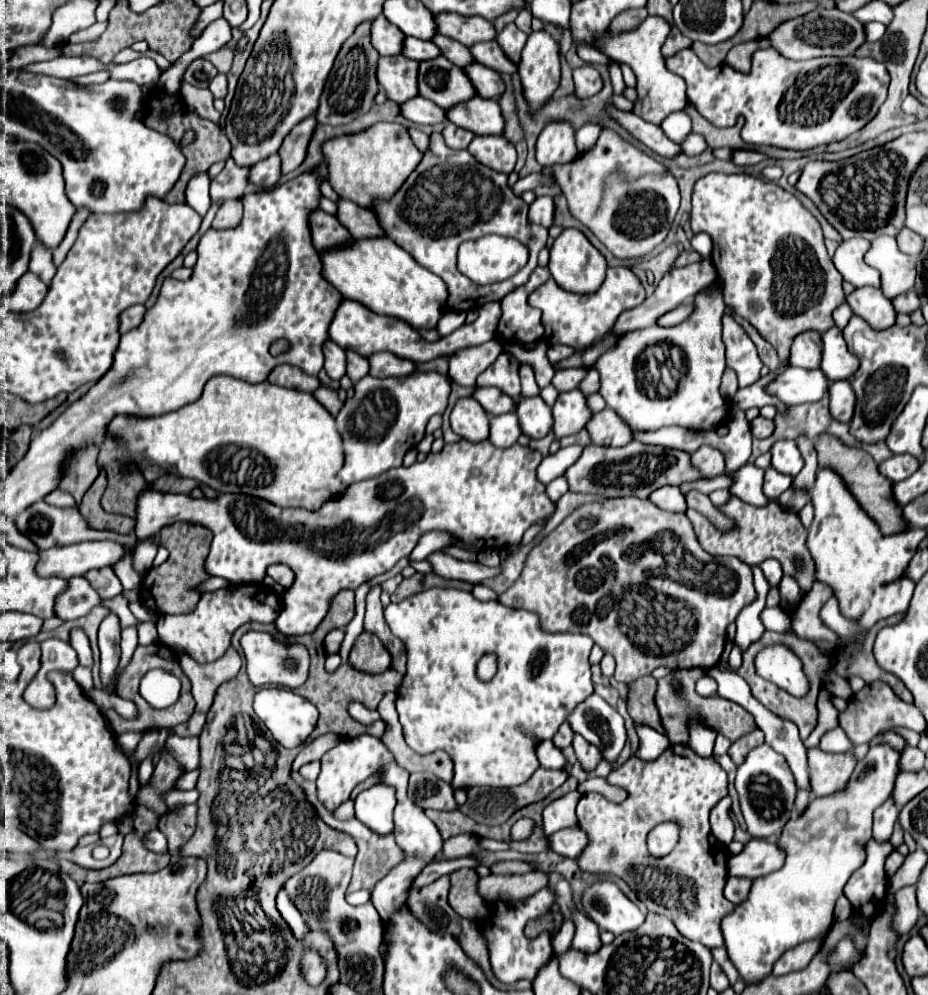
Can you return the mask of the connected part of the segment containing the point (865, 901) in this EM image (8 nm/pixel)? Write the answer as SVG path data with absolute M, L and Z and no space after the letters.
M871 840L867 844L865 864L857 872L853 872L845 886L845 896L849 898L851 906L863 916L875 916L885 904L887 874L883 864L891 850L893 846L889 842L877 844L875 840Z

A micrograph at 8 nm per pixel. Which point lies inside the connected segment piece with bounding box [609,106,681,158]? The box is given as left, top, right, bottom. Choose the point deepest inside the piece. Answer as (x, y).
(651, 135)

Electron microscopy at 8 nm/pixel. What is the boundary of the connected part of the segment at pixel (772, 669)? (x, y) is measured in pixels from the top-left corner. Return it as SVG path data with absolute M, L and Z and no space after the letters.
M771 644L759 650L755 656L755 672L793 696L803 696L809 690L801 660L783 644Z

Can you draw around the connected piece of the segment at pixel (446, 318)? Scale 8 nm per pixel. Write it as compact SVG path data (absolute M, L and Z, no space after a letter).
M445 312L437 324L439 336L447 336L465 324L465 312Z

